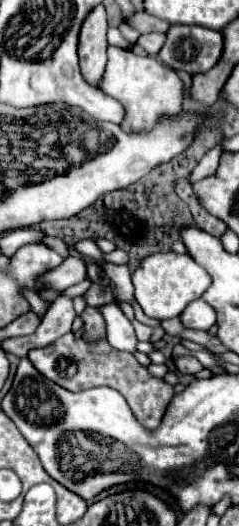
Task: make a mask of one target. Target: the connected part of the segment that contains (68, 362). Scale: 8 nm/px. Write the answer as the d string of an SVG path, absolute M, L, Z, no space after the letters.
M66 333L64 337L56 339L48 347L32 349L28 353L28 359L44 377L48 377L50 381L58 383L60 387L64 387L68 391L84 391L84 389L100 387L100 385L116 389L128 401L136 421L150 431L158 429L158 425L166 413L166 405L174 397L172 385L168 385L164 379L150 375L148 369L144 365L140 365L132 353L114 349L106 339L90 343L82 335L76 337L74 333Z

